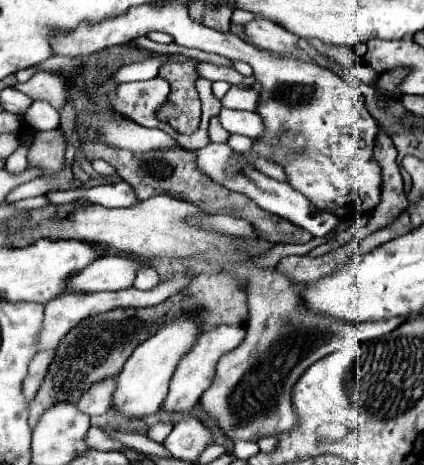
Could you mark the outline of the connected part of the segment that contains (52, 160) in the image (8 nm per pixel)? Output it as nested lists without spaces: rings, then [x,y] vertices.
[[[43,131],[38,133],[35,138],[34,144],[31,146],[28,152],[28,166],[37,166],[40,170],[43,170],[42,177],[51,176],[55,174],[57,170],[61,170],[65,165],[65,139],[60,131]]]

